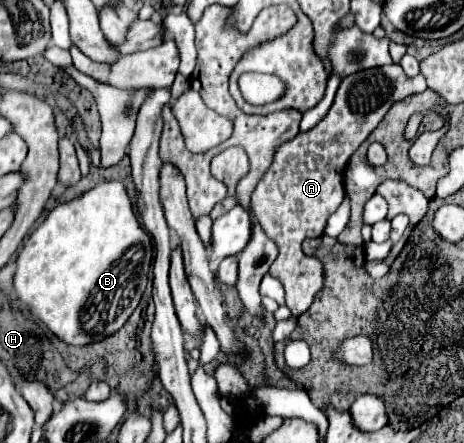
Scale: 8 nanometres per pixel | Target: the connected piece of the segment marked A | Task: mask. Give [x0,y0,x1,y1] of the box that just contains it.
[250,63,416,318]

